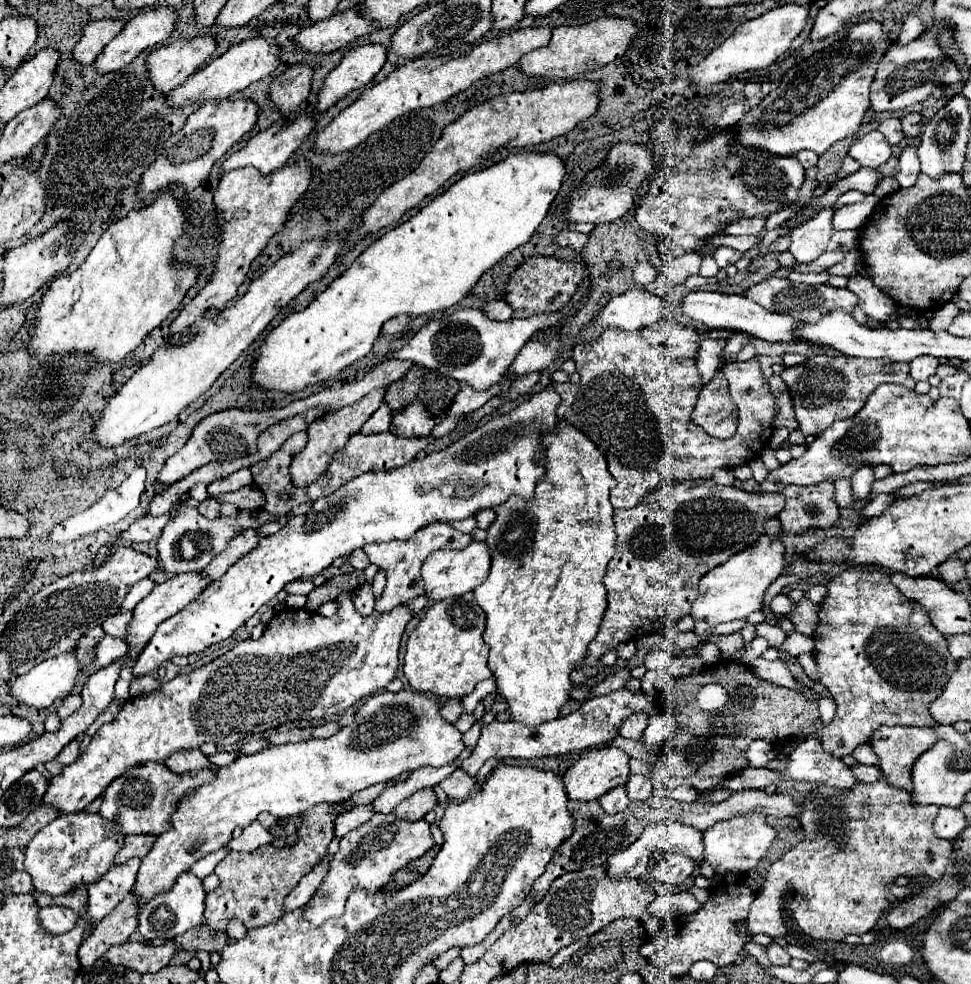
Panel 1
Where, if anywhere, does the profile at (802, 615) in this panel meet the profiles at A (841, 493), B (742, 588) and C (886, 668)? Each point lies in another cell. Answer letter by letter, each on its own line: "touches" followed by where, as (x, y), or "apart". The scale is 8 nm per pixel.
A: apart
B: apart
C: touches (816, 621)

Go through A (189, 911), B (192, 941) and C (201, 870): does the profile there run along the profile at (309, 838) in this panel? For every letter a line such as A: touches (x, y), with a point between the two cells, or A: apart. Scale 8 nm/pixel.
A: touches (204, 908)
B: touches (213, 928)
C: touches (221, 860)

